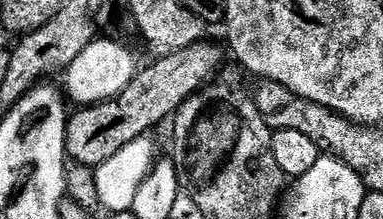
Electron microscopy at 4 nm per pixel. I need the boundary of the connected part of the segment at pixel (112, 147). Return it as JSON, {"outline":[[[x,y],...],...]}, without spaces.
{"outline":[[[203,41],[188,45],[188,49],[180,49],[180,53],[172,53],[155,58],[146,68],[139,70],[126,88],[118,94],[118,98],[109,99],[106,103],[83,106],[78,112],[71,114],[66,120],[66,153],[73,162],[98,168],[111,160],[124,145],[129,145],[142,136],[149,136],[157,123],[171,118],[178,106],[188,97],[198,94],[223,70],[222,51],[214,43]]]}

